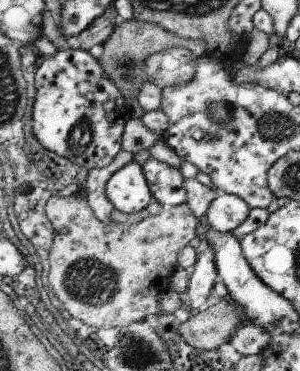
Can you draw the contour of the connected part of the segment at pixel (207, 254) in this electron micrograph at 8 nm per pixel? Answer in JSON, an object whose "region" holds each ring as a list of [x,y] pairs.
{"region":[[[207,247],[196,257],[195,265],[190,270],[189,283],[186,289],[189,302],[189,309],[198,312],[203,302],[211,295],[216,285],[215,279],[218,276],[214,251]]]}

